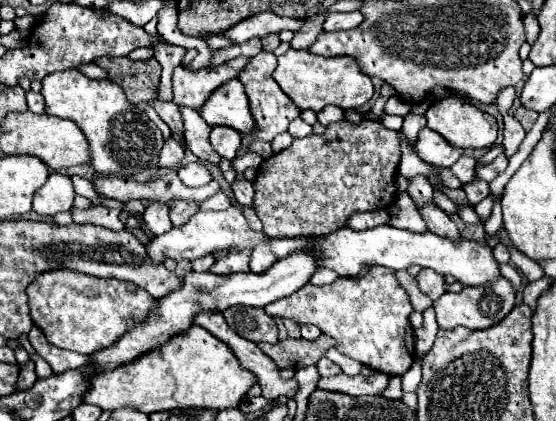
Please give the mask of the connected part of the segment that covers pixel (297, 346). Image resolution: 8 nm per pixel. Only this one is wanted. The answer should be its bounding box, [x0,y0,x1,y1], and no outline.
[258,335,336,369]

